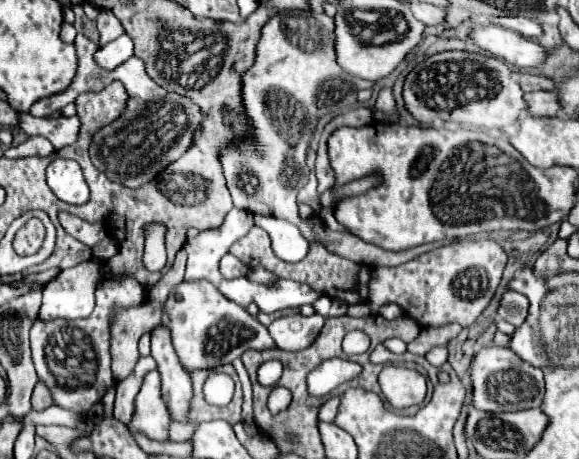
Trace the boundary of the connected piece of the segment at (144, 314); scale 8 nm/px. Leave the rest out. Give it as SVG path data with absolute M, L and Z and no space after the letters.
M181 248L177 252L177 256L175 256L175 262L173 262L171 270L149 290L149 298L143 304L143 308L139 306L137 310L125 310L125 312L119 312L117 316L111 318L111 358L113 358L113 374L115 374L117 380L127 378L131 374L133 366L137 364L137 360L139 360L139 356L137 356L137 342L139 342L141 334L145 334L145 330L153 330L153 326L159 326L161 324L161 314L163 314L165 298L183 280L185 262L187 262L187 254Z

